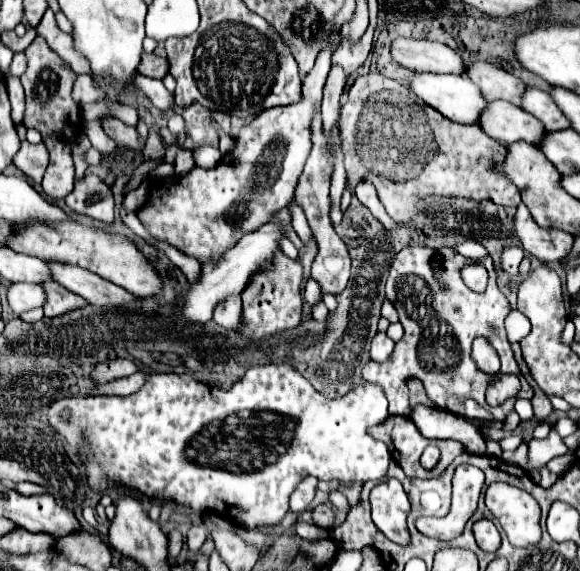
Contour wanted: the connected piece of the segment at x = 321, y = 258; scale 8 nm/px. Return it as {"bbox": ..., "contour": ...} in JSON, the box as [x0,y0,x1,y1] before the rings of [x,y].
{"bbox":[297,112,351,294],"contour":[[[319,112],[313,118],[313,136],[311,136],[312,148],[306,160],[303,174],[297,184],[297,194],[299,202],[303,202],[303,210],[313,236],[319,244],[319,254],[315,256],[313,268],[311,268],[311,278],[319,282],[321,294],[341,294],[349,282],[349,270],[351,270],[351,256],[347,252],[345,242],[339,238],[339,234],[333,230],[331,218],[329,218],[329,180],[331,180],[331,166],[327,166],[327,142],[323,142],[323,130],[319,122]]]}

